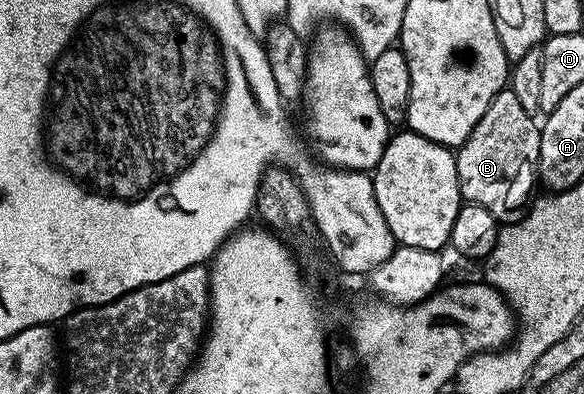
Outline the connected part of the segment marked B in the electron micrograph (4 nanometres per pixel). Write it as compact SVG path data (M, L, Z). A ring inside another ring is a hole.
M509 87L501 89L492 99L488 111L484 111L480 123L472 127L472 135L468 135L463 145L457 146L456 171L463 202L488 207L488 211L492 211L492 215L499 223L520 220L524 215L524 210L531 204L530 192L534 189L534 181L536 185L539 180L538 160L540 159L540 135L542 134L539 122L537 120L534 122L534 120L531 113L524 111L520 99L516 99L516 95Z

